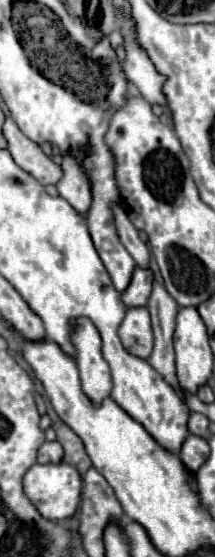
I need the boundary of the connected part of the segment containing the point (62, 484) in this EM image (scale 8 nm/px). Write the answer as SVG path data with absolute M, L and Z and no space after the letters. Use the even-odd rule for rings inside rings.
M66 461L60 463L48 463L48 465L32 465L28 473L24 475L24 491L34 503L34 507L46 517L46 519L68 519L78 511L80 495L82 495L82 479L74 465L68 465Z

